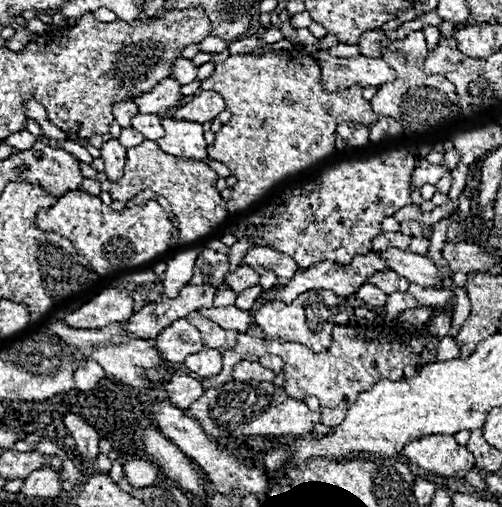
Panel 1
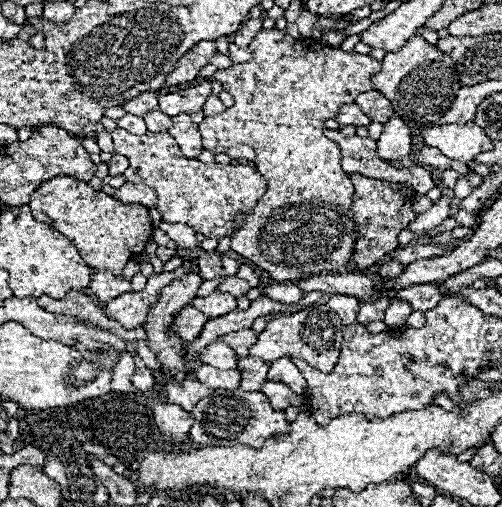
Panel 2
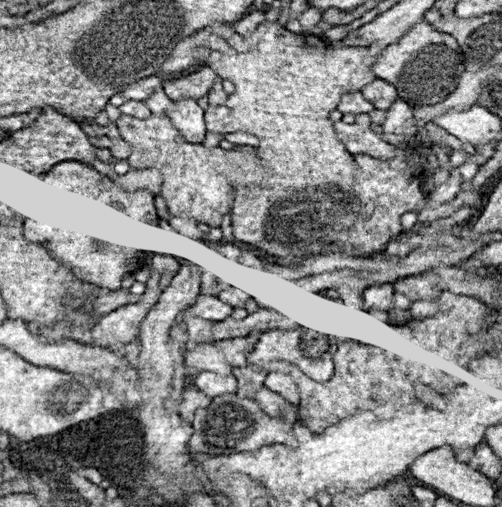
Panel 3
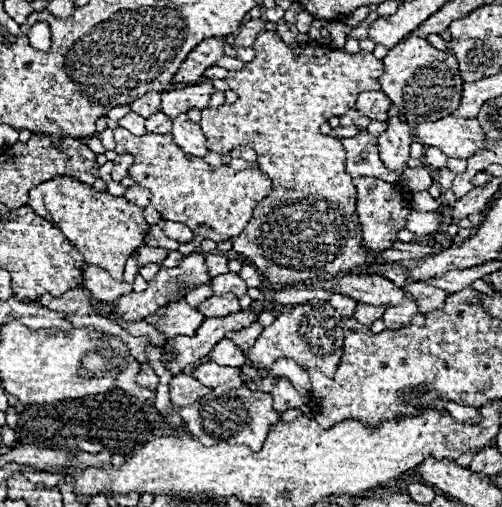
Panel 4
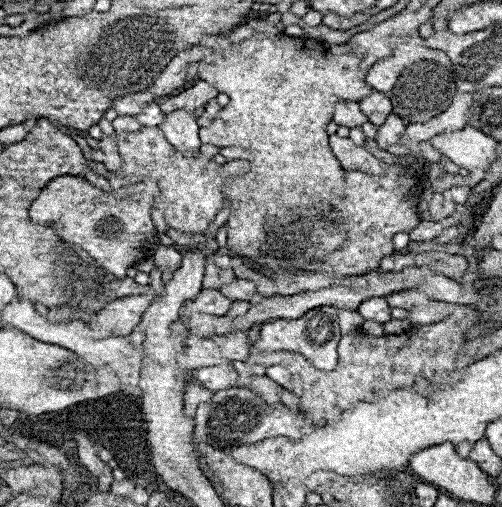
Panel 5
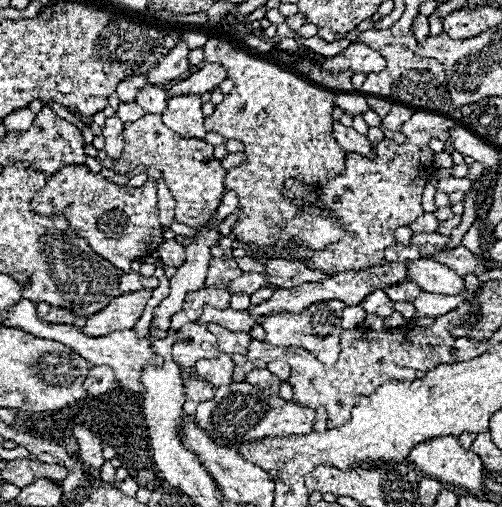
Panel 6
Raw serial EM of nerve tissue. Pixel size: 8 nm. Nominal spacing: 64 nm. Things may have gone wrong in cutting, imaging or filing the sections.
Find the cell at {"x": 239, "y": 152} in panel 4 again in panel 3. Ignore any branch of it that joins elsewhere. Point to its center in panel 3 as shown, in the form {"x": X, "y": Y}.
{"x": 247, "y": 140}

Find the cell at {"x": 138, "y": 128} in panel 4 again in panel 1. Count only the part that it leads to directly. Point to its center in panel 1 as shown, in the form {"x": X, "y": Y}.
{"x": 129, "y": 138}

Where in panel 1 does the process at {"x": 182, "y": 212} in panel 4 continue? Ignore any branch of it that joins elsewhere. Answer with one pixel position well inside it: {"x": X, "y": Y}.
{"x": 189, "y": 188}

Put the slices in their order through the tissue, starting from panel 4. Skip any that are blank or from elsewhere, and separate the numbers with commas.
4, 2, 3, 5, 6, 1

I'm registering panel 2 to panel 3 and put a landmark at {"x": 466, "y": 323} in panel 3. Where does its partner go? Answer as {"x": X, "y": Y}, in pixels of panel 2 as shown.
{"x": 464, "y": 329}

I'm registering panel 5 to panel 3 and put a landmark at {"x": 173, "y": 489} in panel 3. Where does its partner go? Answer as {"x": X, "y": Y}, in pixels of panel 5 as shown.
{"x": 177, "y": 477}

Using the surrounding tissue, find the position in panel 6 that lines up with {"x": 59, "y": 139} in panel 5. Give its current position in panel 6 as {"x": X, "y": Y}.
{"x": 64, "y": 127}

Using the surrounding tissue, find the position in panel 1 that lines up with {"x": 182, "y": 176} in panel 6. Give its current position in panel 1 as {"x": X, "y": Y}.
{"x": 186, "y": 200}

